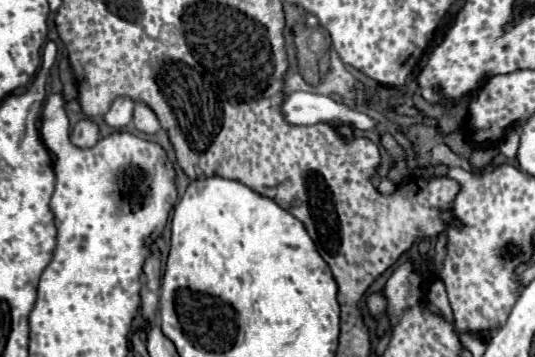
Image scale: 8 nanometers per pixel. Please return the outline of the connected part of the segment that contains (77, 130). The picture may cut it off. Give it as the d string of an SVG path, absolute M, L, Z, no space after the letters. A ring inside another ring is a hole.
M79 120L75 126L73 126L73 132L71 132L71 142L79 148L91 148L95 146L99 140L99 126L91 120Z

